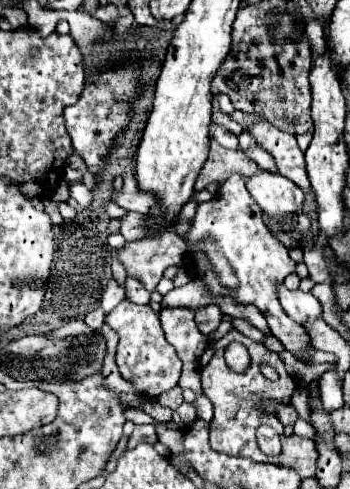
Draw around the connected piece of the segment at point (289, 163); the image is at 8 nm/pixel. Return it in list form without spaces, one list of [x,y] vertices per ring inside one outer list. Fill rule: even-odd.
[[[236,110],[230,116],[236,122],[240,122],[244,128],[250,128],[258,146],[262,146],[264,150],[268,150],[274,156],[278,172],[282,176],[286,176],[288,180],[292,180],[294,184],[298,184],[306,192],[306,200],[304,200],[302,210],[306,210],[310,214],[310,220],[314,220],[314,194],[310,194],[310,182],[306,178],[306,162],[304,162],[304,154],[300,152],[300,148],[296,144],[296,136],[270,126],[266,120],[260,120],[254,126],[246,126],[244,118],[248,114],[240,112],[240,110]]]

